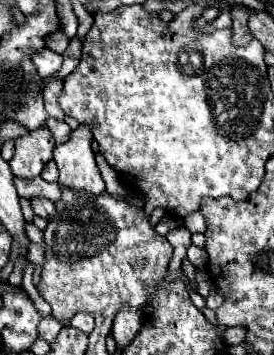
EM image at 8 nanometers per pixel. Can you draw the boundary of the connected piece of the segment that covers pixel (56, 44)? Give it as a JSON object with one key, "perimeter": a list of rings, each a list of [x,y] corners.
{"perimeter":[[[57,30],[55,34],[49,34],[49,36],[45,38],[45,44],[47,44],[49,50],[53,50],[53,52],[57,52],[57,54],[63,54],[63,52],[67,50],[67,46],[69,46],[69,38],[65,36],[63,30]]]}

